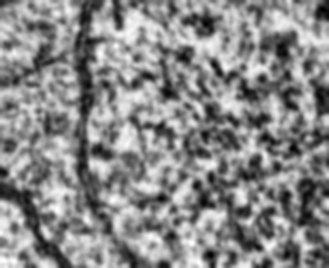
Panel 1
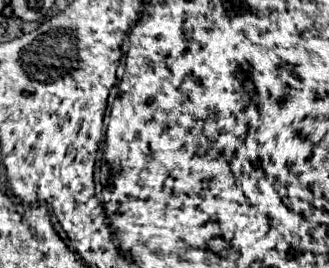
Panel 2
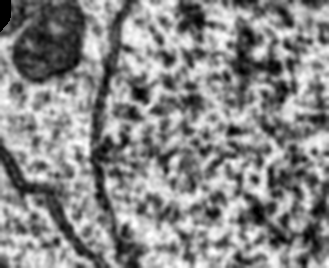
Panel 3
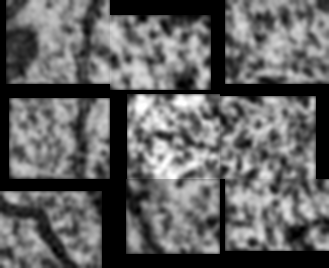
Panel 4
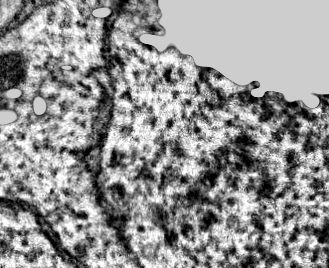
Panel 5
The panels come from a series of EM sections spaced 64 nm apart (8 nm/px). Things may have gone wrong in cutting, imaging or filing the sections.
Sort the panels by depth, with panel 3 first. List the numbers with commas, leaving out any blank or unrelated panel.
3, 2, 4, 5, 1

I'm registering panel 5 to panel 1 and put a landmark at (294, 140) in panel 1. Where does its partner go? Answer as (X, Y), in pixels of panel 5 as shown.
(320, 161)

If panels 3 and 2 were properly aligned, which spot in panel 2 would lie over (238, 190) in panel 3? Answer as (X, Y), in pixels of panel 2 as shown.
(247, 202)

